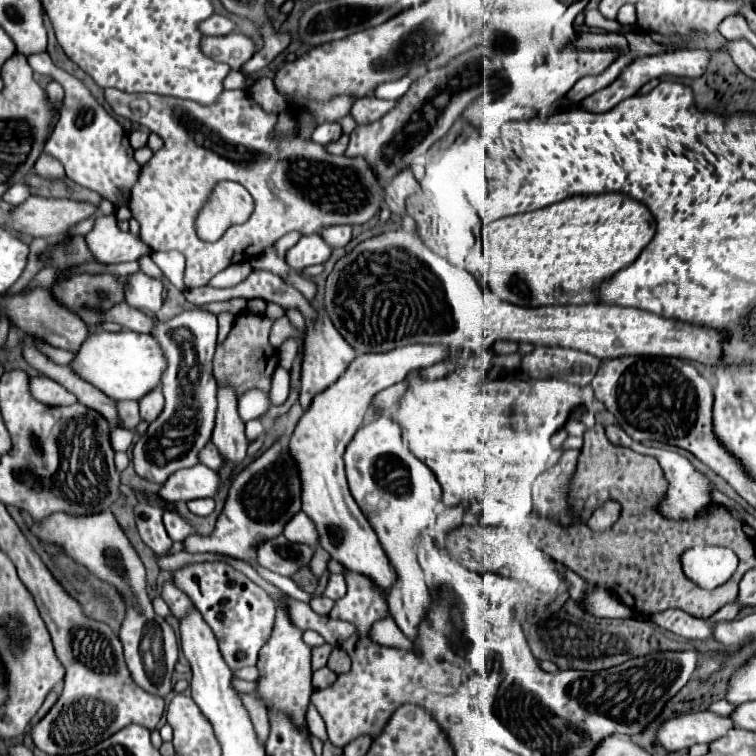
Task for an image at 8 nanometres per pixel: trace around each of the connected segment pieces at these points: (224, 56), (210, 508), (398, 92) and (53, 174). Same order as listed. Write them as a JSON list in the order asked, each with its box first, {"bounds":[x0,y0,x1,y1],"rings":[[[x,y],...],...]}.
[{"bounds":[202,32,256,70],"rings":[[[234,32],[234,34],[226,34],[218,38],[212,38],[212,36],[204,38],[202,50],[206,50],[210,58],[218,62],[226,62],[232,70],[238,70],[244,62],[248,62],[248,58],[252,58],[256,48],[252,38]]]},{"bounds":[188,498,216,516],"rings":[[[200,498],[200,500],[190,500],[188,502],[188,510],[192,514],[198,514],[198,516],[210,516],[216,508],[216,502],[212,498]]]},{"bounds":[376,76,412,100],"rings":[[[402,76],[402,78],[398,78],[398,80],[392,80],[392,82],[384,82],[384,84],[380,84],[378,88],[376,88],[376,96],[378,98],[386,98],[386,100],[398,100],[398,98],[402,98],[406,92],[408,92],[408,88],[412,86],[412,78],[410,76]]]},{"bounds":[34,154,66,180],"rings":[[[40,154],[36,166],[34,166],[34,172],[46,180],[64,180],[66,174],[62,170],[62,166],[58,162],[54,162],[54,158],[46,156],[46,154]]]}]

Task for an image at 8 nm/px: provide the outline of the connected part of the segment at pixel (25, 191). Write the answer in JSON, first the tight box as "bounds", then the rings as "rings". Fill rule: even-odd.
{"bounds":[2,182,32,206],"rings":[[[20,182],[20,184],[14,184],[2,198],[4,198],[8,204],[16,206],[16,204],[22,204],[24,200],[28,200],[30,196],[32,196],[30,184],[28,184],[28,182]]]}

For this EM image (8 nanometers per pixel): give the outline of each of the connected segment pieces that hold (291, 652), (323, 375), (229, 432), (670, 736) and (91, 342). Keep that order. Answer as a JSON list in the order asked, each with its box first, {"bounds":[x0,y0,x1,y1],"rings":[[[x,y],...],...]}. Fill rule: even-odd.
[{"bounds":[256,600,314,726],"rings":[[[276,600],[276,622],[274,622],[274,628],[272,628],[272,636],[262,646],[260,656],[258,656],[258,664],[256,664],[258,670],[260,670],[258,694],[262,698],[266,698],[274,708],[290,714],[294,718],[294,722],[298,722],[298,726],[306,726],[304,714],[306,714],[308,700],[314,692],[312,670],[310,670],[312,648],[308,644],[304,644],[302,634],[304,634],[304,630],[300,630],[298,626],[292,624],[286,602]]]},{"bounds":[300,314,356,410],"rings":[[[324,314],[322,320],[312,322],[308,332],[304,334],[304,360],[302,360],[302,380],[300,380],[300,404],[304,410],[310,408],[316,394],[330,388],[356,358],[356,350],[342,338],[342,334],[334,328],[330,318]]]},{"bounds":[212,384,248,462],"rings":[[[218,384],[218,412],[216,428],[212,432],[212,442],[230,458],[230,462],[242,462],[246,458],[248,438],[244,432],[244,422],[238,416],[238,396],[228,384]]]},{"bounds":[656,712,730,750],"rings":[[[690,712],[666,720],[656,730],[656,740],[668,750],[688,750],[692,744],[710,744],[730,730],[730,718],[712,712]]]},{"bounds":[72,332,166,400],"rings":[[[96,332],[78,350],[72,366],[80,378],[98,386],[112,400],[142,400],[146,394],[162,386],[162,370],[166,370],[166,358],[152,334],[138,332]]]}]

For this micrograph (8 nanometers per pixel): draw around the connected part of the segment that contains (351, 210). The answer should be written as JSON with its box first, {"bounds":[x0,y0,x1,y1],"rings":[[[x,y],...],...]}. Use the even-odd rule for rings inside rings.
{"bounds":[104,88,384,288],"rings":[[[114,88],[104,90],[104,96],[106,96],[106,102],[110,104],[110,108],[112,108],[114,114],[124,116],[124,118],[130,116],[128,120],[138,122],[138,124],[150,128],[152,132],[156,132],[156,134],[164,140],[164,146],[162,146],[158,152],[154,152],[154,156],[152,156],[152,160],[150,160],[148,164],[142,166],[142,174],[140,174],[138,186],[134,186],[134,190],[132,190],[132,198],[130,198],[128,208],[130,208],[130,212],[132,212],[132,216],[134,216],[134,218],[138,220],[138,224],[140,224],[140,238],[142,238],[154,252],[158,252],[158,250],[178,250],[178,252],[182,252],[182,254],[186,256],[186,274],[184,274],[184,284],[186,284],[186,288],[206,286],[218,272],[222,272],[222,270],[228,268],[230,264],[242,262],[242,260],[250,260],[250,258],[262,254],[266,248],[270,248],[278,238],[282,238],[282,236],[288,234],[288,232],[300,232],[302,236],[310,236],[310,234],[320,234],[320,230],[324,230],[324,228],[328,228],[328,226],[338,226],[338,224],[364,224],[364,222],[368,222],[368,220],[380,210],[380,206],[384,204],[382,184],[380,184],[380,180],[378,180],[378,174],[376,174],[376,172],[372,170],[372,166],[366,162],[366,158],[362,158],[362,156],[350,158],[350,156],[346,156],[346,154],[330,154],[322,144],[316,144],[316,142],[310,142],[310,140],[302,140],[302,138],[298,138],[298,136],[280,136],[280,138],[278,138],[278,136],[274,134],[274,132],[276,132],[276,114],[266,114],[266,112],[250,98],[248,92],[242,92],[242,90],[226,90],[226,92],[222,94],[222,102],[218,102],[218,106],[198,106],[196,102],[190,102],[190,100],[182,100],[182,98],[174,98],[174,96],[160,96],[160,94],[126,94],[126,92],[118,92],[118,90],[114,90]],[[222,180],[232,180],[232,182],[242,184],[242,186],[252,194],[252,198],[254,198],[254,212],[252,212],[252,216],[250,216],[244,224],[234,224],[234,226],[230,226],[220,240],[216,240],[216,242],[204,242],[204,240],[200,240],[198,234],[196,234],[196,218],[198,218],[200,210],[204,208],[204,204],[210,200],[210,194],[212,194],[214,186],[216,186],[218,182],[222,182]]]}

